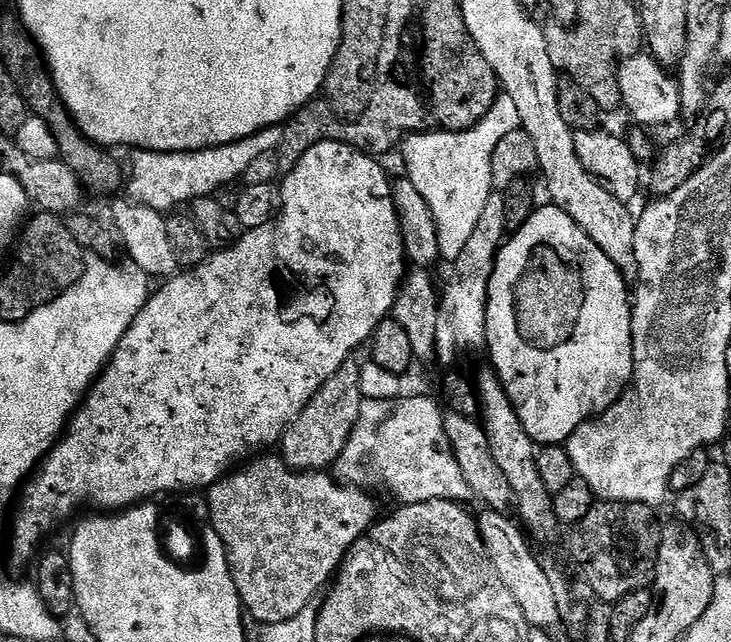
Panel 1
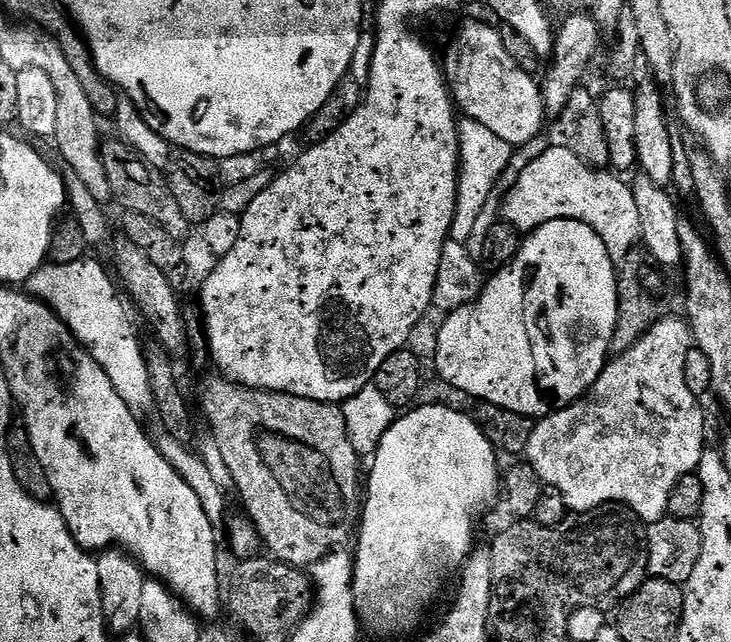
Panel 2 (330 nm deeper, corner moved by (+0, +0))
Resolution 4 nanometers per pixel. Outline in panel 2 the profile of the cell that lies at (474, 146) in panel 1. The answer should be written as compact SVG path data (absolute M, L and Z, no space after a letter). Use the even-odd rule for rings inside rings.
M464 118L459 121L460 129L460 193L456 195L456 217L452 223L451 239L460 244L468 244L471 241L472 231L488 204L488 195L492 187L500 180L500 175L508 168L512 160L513 145L502 142L498 134L486 130L478 122Z

